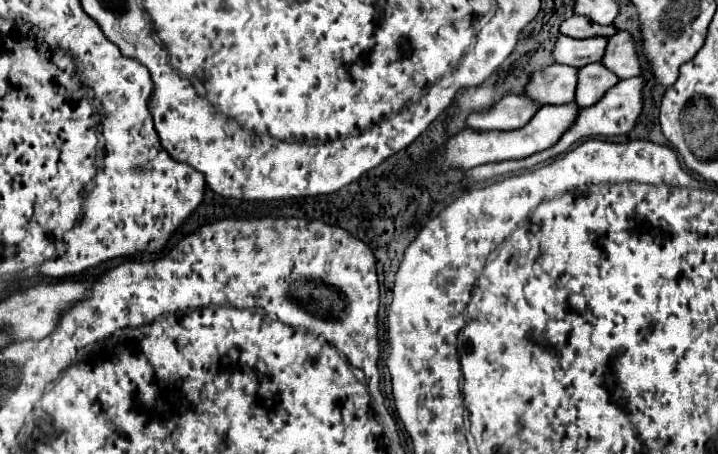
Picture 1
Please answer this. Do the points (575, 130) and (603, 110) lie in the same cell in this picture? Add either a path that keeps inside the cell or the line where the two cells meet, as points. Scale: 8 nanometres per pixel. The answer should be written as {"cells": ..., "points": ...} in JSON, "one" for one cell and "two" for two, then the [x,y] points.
{"cells":"one","points":[[589,121]]}

